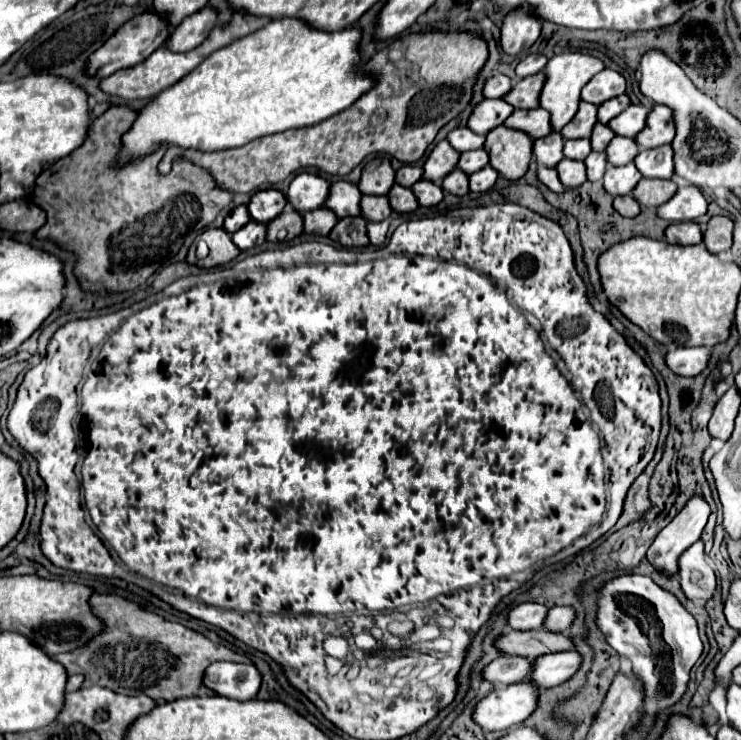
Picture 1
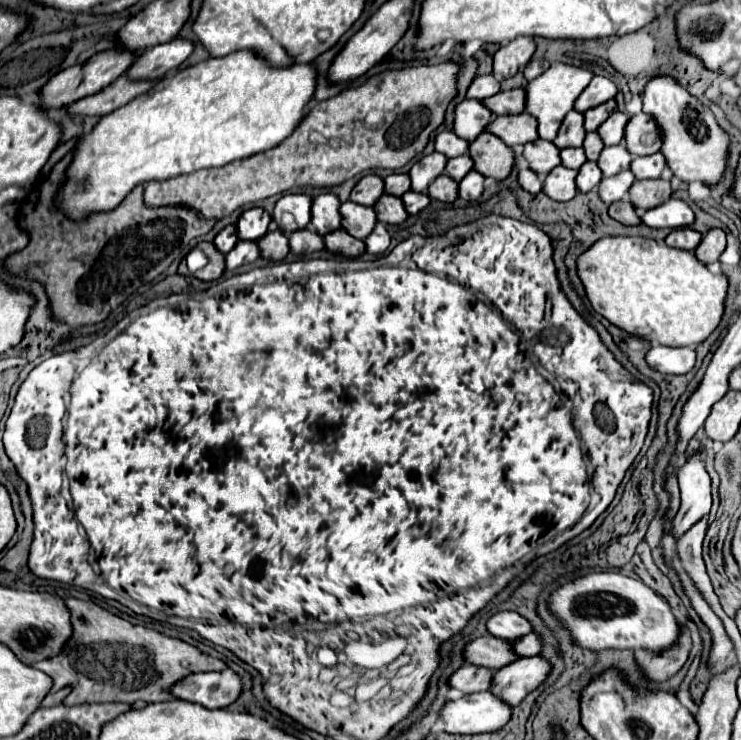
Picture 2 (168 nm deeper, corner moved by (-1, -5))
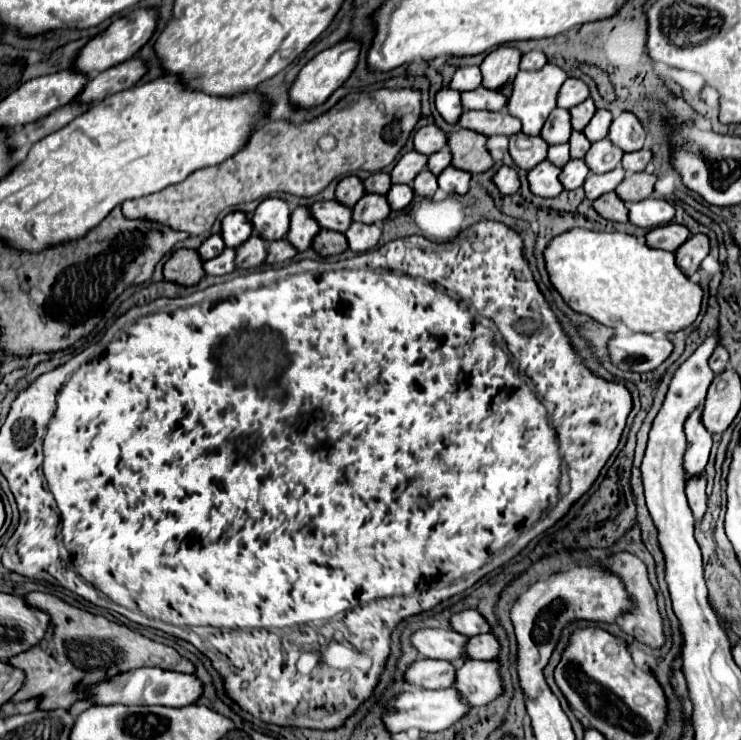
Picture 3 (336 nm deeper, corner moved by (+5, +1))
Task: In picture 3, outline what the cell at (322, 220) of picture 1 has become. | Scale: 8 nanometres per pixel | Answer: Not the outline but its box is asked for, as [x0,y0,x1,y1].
[266,240,296,264]

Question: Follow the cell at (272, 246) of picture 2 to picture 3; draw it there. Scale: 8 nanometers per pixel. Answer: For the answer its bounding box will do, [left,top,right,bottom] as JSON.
[236,234,266,268]

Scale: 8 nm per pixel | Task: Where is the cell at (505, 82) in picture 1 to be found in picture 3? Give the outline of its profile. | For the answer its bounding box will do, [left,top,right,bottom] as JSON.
[450,66,482,92]

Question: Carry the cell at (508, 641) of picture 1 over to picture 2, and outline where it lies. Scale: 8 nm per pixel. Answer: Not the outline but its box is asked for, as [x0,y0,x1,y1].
[464,634,518,670]

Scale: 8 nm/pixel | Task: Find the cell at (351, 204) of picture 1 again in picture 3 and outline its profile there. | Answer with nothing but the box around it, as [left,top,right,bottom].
[288,206,320,252]

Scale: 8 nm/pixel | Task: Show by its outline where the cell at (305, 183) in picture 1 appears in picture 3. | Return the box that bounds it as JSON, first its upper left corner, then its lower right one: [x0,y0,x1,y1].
[252,198,290,240]

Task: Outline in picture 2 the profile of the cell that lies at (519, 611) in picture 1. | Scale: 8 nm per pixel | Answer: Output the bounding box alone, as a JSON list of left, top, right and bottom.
[488,612,534,640]

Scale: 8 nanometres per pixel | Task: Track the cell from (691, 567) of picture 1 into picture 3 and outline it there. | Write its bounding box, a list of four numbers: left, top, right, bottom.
[686,474,706,518]

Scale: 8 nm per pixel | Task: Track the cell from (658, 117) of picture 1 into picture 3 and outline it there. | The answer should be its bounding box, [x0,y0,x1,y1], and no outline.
[608,112,644,152]

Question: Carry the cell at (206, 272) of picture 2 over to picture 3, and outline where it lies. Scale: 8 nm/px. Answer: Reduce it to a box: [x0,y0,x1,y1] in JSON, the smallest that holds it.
[164,250,204,286]

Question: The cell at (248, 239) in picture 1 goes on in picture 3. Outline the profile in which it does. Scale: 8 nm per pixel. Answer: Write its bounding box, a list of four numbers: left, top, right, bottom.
[204,248,236,276]

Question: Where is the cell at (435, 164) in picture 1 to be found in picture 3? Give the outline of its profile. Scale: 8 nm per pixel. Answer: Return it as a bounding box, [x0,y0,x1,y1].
[390,150,428,184]

